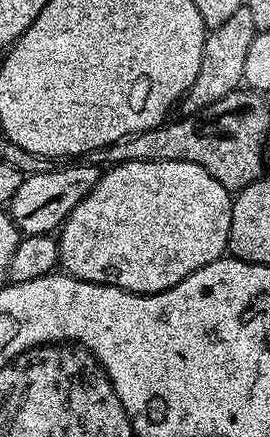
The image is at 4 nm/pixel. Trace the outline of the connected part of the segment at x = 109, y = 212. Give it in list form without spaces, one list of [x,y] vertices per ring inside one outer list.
[[[125,160],[121,164],[106,167],[102,171],[99,182],[91,190],[91,194],[87,194],[87,198],[83,198],[79,202],[79,206],[75,206],[75,210],[71,210],[71,214],[59,229],[57,258],[60,267],[77,280],[115,286],[133,292],[136,296],[150,296],[153,292],[162,292],[183,282],[183,278],[187,278],[195,270],[220,260],[226,255],[231,234],[232,209],[233,196],[229,189],[224,188],[219,182],[215,182],[215,178],[211,178],[211,174],[207,174],[207,170],[203,170],[203,166],[195,166],[195,162],[159,162],[158,160],[155,162],[127,162]]]

